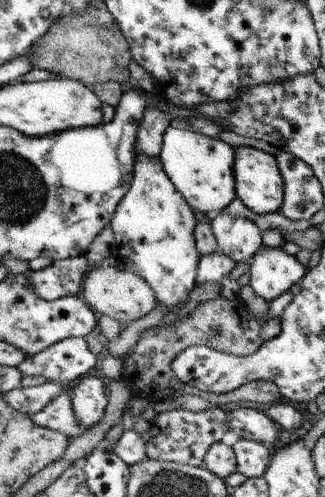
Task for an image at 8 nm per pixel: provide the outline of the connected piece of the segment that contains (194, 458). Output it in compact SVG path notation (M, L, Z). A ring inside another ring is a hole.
M216 406L203 412L189 412L181 408L181 410L169 410L169 412L157 415L155 420L150 422L151 430L140 434L146 442L146 456L148 459L200 467L205 462L210 448L221 442L225 433L229 431L226 419L227 411Z

